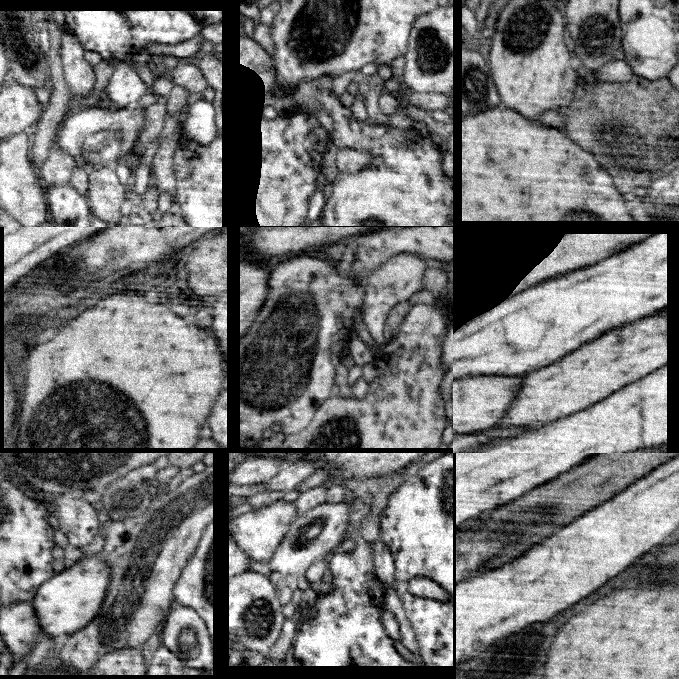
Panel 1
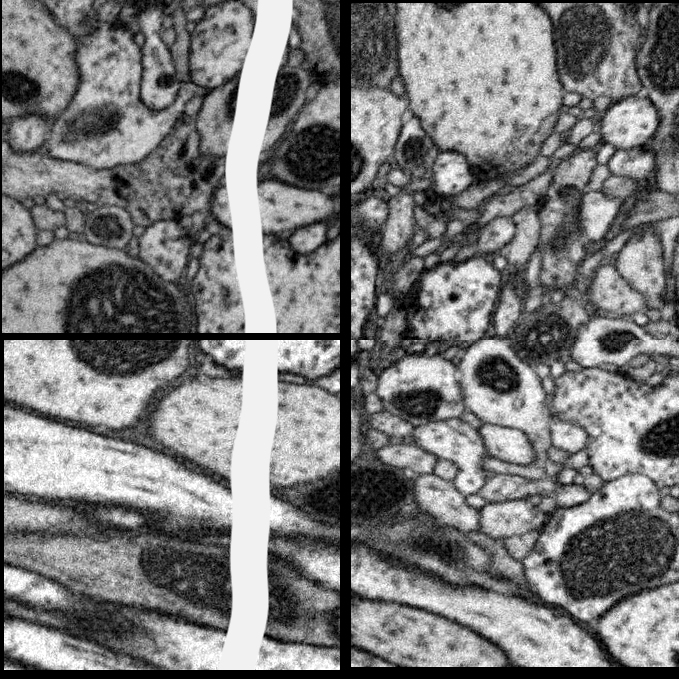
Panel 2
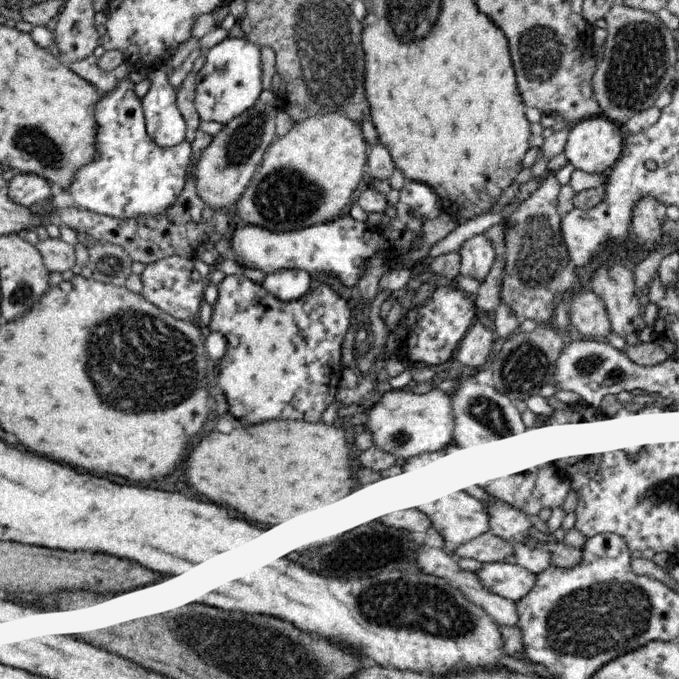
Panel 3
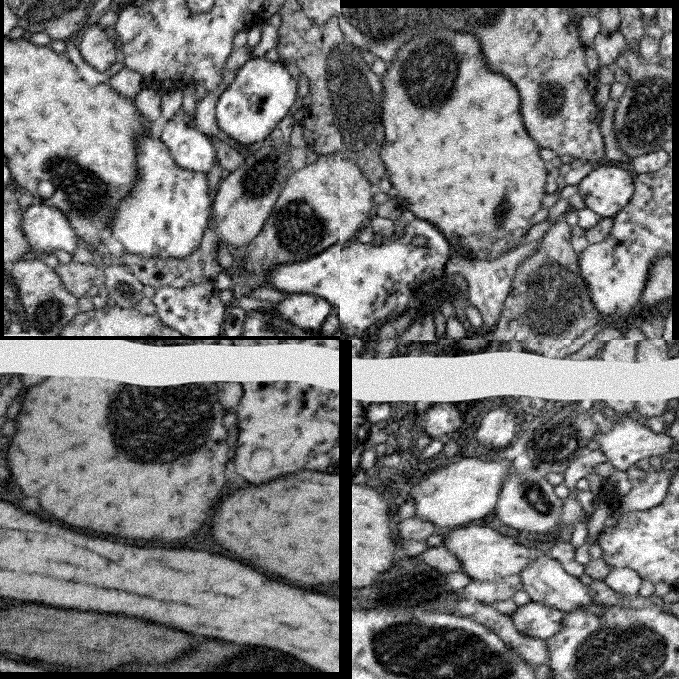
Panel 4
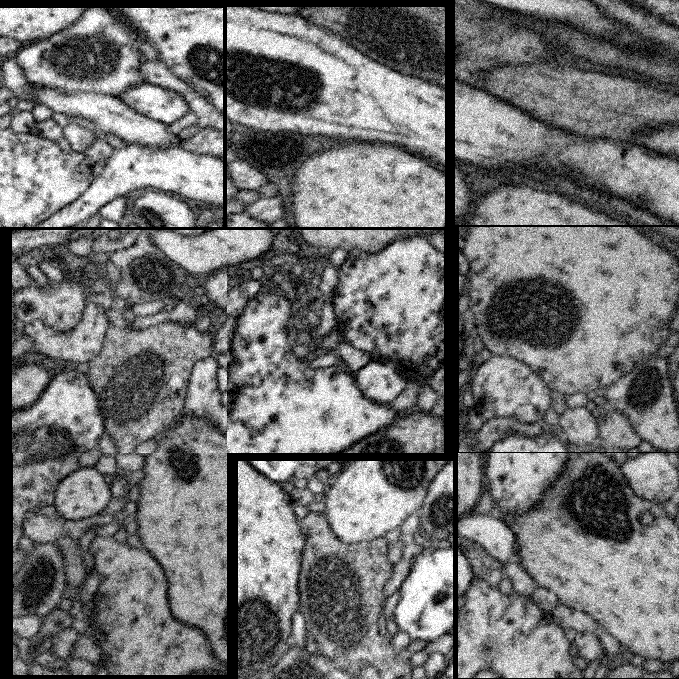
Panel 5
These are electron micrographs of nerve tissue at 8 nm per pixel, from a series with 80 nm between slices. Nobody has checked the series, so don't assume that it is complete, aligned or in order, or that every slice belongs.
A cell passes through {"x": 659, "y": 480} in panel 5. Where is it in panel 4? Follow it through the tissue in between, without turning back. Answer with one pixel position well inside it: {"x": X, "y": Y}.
{"x": 48, "y": 230}

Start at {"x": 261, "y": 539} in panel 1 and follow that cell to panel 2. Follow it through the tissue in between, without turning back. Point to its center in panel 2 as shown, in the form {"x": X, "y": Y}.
{"x": 453, "y": 440}

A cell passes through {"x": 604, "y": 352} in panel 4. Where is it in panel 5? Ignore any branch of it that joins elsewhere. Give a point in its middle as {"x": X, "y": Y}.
{"x": 81, "y": 345}

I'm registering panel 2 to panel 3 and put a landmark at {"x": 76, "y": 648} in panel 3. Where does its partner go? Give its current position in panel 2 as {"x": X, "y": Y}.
{"x": 51, "y": 583}

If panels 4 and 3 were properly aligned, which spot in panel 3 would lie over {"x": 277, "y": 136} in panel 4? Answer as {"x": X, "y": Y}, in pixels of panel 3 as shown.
{"x": 253, "y": 113}

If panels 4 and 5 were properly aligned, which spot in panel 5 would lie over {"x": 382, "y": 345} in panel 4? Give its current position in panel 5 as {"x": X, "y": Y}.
{"x": 312, "y": 349}

